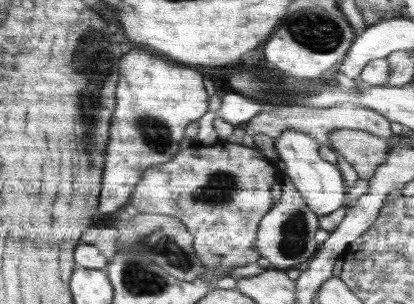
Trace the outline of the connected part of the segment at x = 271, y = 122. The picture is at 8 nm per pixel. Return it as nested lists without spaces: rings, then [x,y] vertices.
[[[285,103],[281,105],[270,105],[265,111],[262,111],[256,117],[252,117],[242,127],[248,135],[255,136],[256,134],[264,134],[274,139],[280,138],[282,132],[288,128],[294,128],[296,130],[302,130],[306,134],[316,138],[320,146],[328,147],[328,135],[332,131],[342,129],[358,129],[364,130],[386,139],[391,145],[397,137],[392,133],[390,128],[390,121],[373,111],[372,109],[366,109],[365,107],[358,105],[338,105],[326,108],[326,109],[313,109],[310,106],[299,106],[296,103]]]

